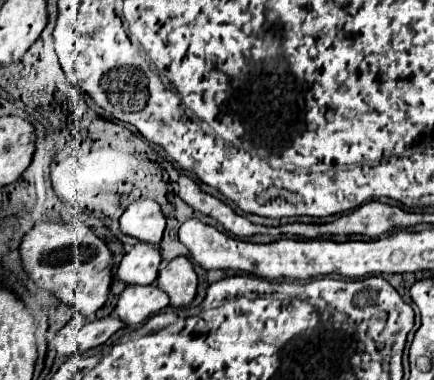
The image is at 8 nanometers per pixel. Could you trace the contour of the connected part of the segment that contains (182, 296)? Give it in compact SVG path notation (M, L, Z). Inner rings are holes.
M186 257L172 259L158 275L158 287L170 295L170 305L188 305L198 287L198 275Z

